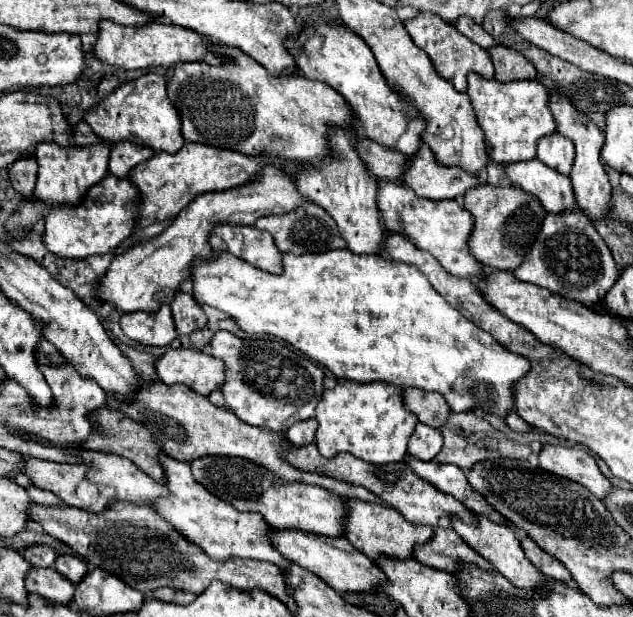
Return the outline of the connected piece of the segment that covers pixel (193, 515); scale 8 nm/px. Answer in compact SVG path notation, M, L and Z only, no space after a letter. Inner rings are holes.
M167 455L159 457L163 471L165 471L165 487L169 489L169 495L153 501L151 507L177 531L187 537L187 541L199 545L207 553L207 557L215 561L225 561L231 557L243 557L243 559L257 559L257 561L269 561L275 563L281 569L287 569L289 561L275 551L267 537L269 525L259 513L241 513L235 507L227 505L225 501L211 495L203 485L199 485L189 469L189 463L171 459Z

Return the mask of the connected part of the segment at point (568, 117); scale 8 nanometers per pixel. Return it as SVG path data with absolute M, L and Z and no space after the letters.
M559 93L551 95L549 109L551 109L551 113L553 113L555 121L557 121L557 131L561 135L569 137L573 141L573 145L575 145L575 163L573 163L573 169L569 173L569 179L573 183L577 205L579 205L581 211L587 211L591 217L603 219L609 213L609 207L611 207L611 183L607 179L605 167L603 167L603 163L599 159L599 151L603 147L605 135L583 113L579 113L579 111L575 113L575 107L571 105L571 101L563 99Z

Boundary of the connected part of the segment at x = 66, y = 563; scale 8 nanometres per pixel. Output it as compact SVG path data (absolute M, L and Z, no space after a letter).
M59 555L55 561L55 569L67 577L71 583L79 583L83 579L83 575L87 573L87 565L83 559L75 557L75 555Z

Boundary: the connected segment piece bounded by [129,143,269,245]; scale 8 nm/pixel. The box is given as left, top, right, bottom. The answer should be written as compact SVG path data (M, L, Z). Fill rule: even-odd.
M185 143L175 155L155 153L149 161L137 165L129 173L129 181L139 189L139 193L143 193L143 205L139 207L139 229L131 233L131 245L161 235L179 211L185 209L197 195L249 183L265 165L269 163L263 157L249 157L231 149L217 149L201 143Z

